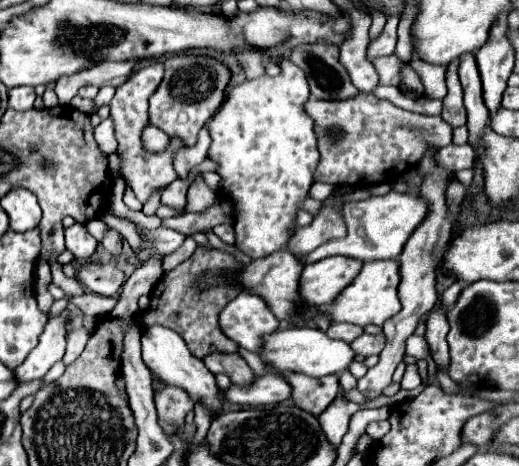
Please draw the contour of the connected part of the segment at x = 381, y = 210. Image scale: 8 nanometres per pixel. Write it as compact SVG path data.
M388 192L384 196L372 196L368 200L348 200L340 206L340 216L346 224L348 234L344 238L330 240L316 250L298 256L302 264L312 264L328 256L346 256L346 258L356 258L356 260L388 260L400 256L406 240L410 238L412 230L424 220L426 216L426 204L420 200L416 194L398 194L398 192Z

